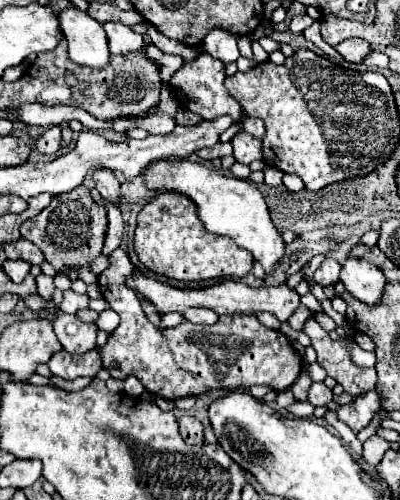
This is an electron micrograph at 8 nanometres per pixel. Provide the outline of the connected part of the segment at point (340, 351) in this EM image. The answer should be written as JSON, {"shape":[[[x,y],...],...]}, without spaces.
{"shape":[[[306,320],[302,332],[310,336],[314,350],[318,352],[318,364],[328,372],[328,376],[334,380],[364,380],[364,392],[376,386],[376,370],[360,368],[352,362],[348,338],[332,340],[316,320]]]}

